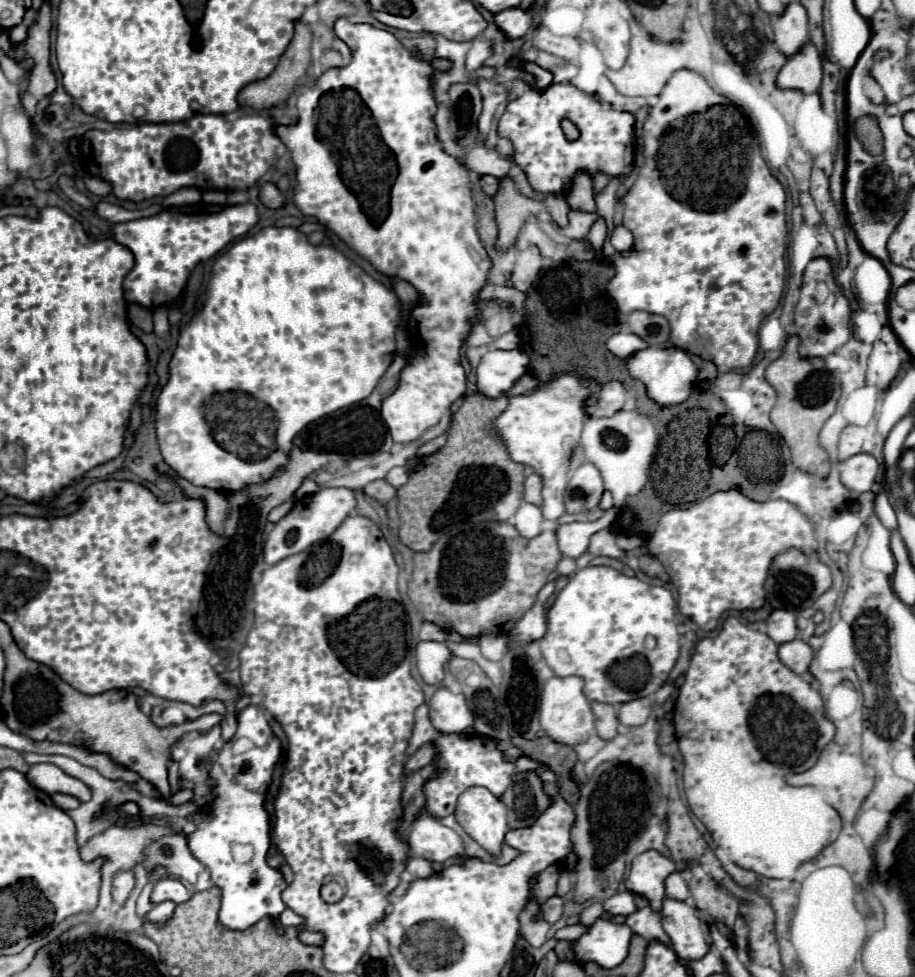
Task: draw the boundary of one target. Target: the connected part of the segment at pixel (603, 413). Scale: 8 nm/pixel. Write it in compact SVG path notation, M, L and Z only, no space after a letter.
M619 381L605 383L601 387L601 391L599 391L599 401L597 401L595 415L597 417L611 417L611 415L615 415L617 411L623 409L625 397L627 397L627 393L625 393L625 389L623 389L623 385Z

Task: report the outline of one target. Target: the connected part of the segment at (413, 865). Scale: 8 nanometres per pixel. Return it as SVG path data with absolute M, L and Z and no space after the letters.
M413 857L409 863L407 863L407 871L415 877L431 877L433 875L433 867L427 859L421 859L421 857Z

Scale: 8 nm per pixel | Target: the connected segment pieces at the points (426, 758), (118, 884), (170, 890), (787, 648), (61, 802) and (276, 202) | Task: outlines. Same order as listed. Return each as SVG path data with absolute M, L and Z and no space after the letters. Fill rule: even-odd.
M425 743L423 747L419 747L419 749L407 759L405 771L411 773L411 771L415 771L415 769L421 769L423 765L431 763L433 757L435 757L435 745L433 745L433 743Z
M127 871L117 873L113 879L113 901L119 905L125 905L133 885L135 885L135 877L131 873L127 873Z
M177 879L171 881L159 881L153 891L151 891L151 901L161 903L161 901L173 901L173 903L185 903L191 897L191 893L185 889L185 885Z
M795 639L795 641L789 641L787 645L781 645L779 647L779 659L783 661L783 665L787 665L793 673L797 675L803 675L809 665L811 665L811 659L813 659L813 651L811 647L801 641L801 639Z
M55 793L55 795L53 795L53 801L55 801L55 805L59 805L63 811L69 811L69 809L79 807L79 799L73 797L73 795L65 795L65 793Z
M265 183L265 185L261 187L261 201L263 201L267 207L271 207L271 209L279 209L279 207L283 207L283 203L285 203L281 191L279 191L273 183Z

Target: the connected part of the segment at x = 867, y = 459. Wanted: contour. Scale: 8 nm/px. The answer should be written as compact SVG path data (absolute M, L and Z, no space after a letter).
M867 453L853 455L841 463L837 463L837 469L841 473L841 483L857 493L865 493L871 489L875 475L877 475L877 461L875 457Z

